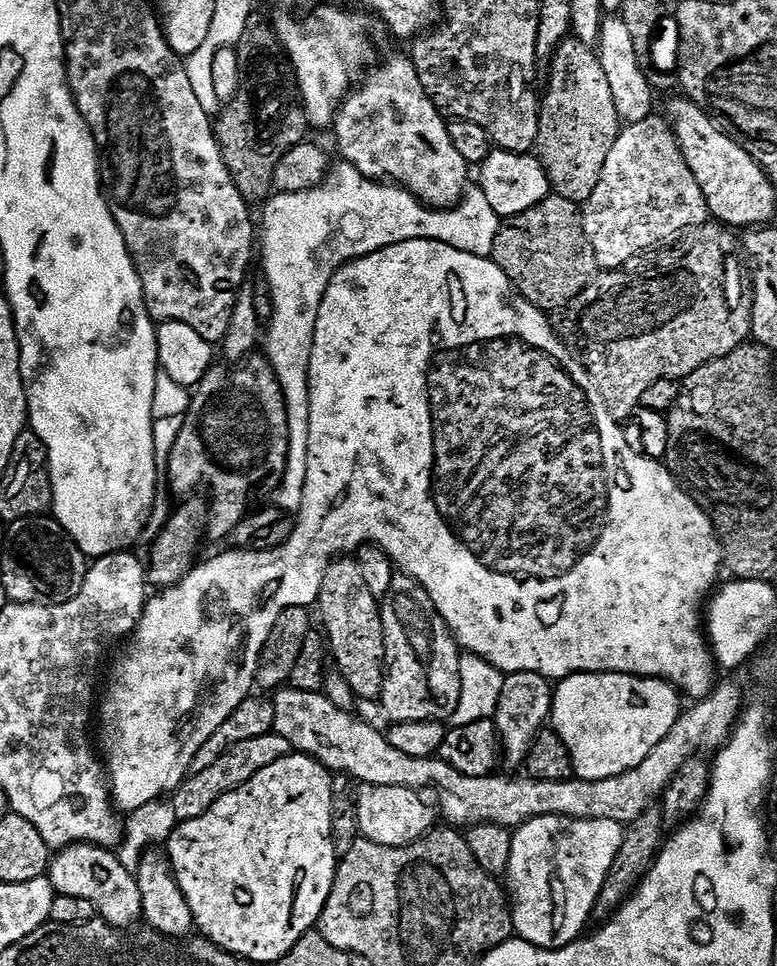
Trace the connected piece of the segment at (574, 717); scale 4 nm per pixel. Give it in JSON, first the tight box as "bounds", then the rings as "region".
{"bounds":[550,672,682,780],"region":[[[586,672],[578,676],[568,676],[566,679],[559,681],[555,685],[552,693],[552,714],[550,717],[551,727],[556,729],[557,734],[566,742],[566,746],[570,750],[570,758],[572,759],[572,770],[577,780],[596,780],[614,778],[615,775],[620,775],[623,772],[631,770],[640,763],[646,761],[646,756],[670,730],[674,729],[674,724],[679,719],[682,713],[681,693],[675,688],[673,684],[669,684],[667,680],[656,680],[653,676],[631,676],[628,672]]]}

